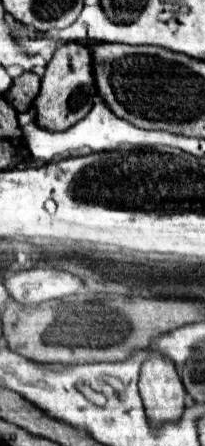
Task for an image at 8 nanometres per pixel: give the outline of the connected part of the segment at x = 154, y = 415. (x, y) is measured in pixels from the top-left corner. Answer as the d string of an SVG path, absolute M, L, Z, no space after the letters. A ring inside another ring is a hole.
M153 353L141 367L139 393L151 427L179 421L185 409L185 391L173 363Z

